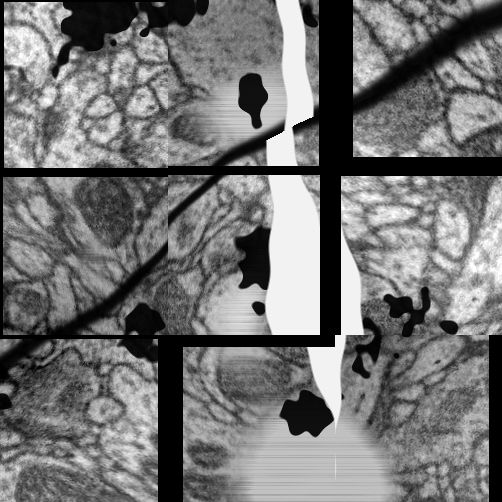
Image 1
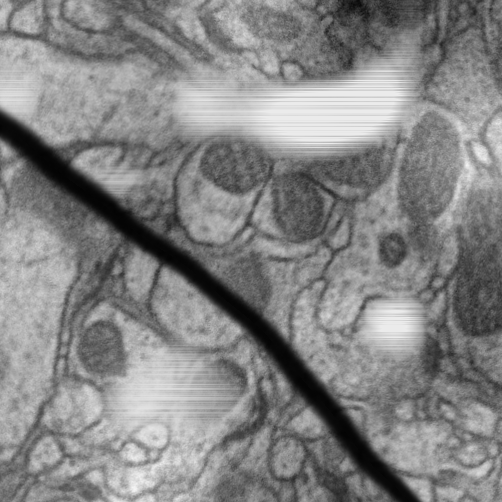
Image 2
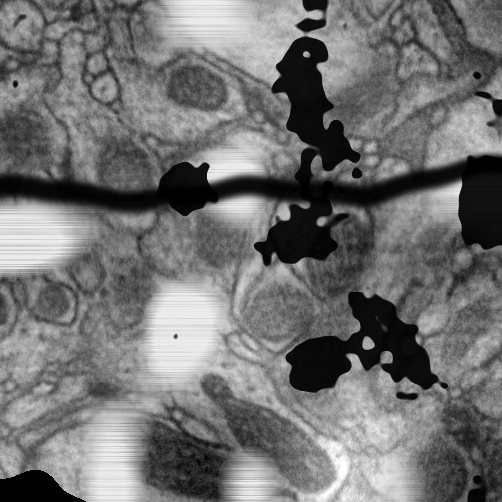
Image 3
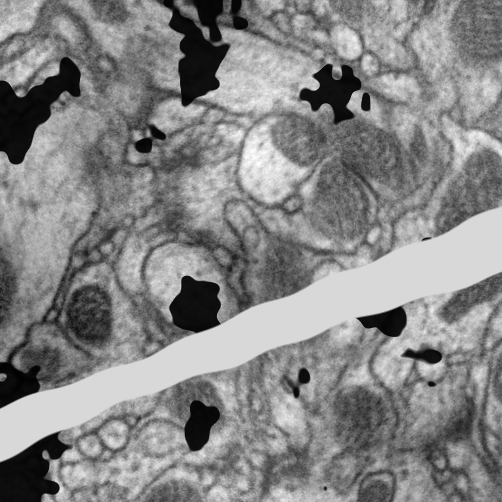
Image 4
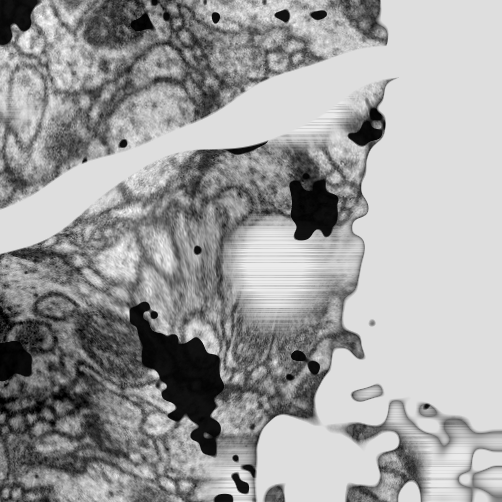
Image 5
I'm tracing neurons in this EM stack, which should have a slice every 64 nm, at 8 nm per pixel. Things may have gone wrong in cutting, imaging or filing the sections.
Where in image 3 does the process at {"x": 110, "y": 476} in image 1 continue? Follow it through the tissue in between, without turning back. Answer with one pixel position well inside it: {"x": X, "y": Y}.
{"x": 197, "y": 428}

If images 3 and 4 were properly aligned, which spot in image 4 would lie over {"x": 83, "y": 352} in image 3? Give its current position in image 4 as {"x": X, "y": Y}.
{"x": 422, "y": 453}

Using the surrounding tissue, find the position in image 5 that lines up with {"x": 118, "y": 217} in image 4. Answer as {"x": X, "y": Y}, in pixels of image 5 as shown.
{"x": 213, "y": 50}

